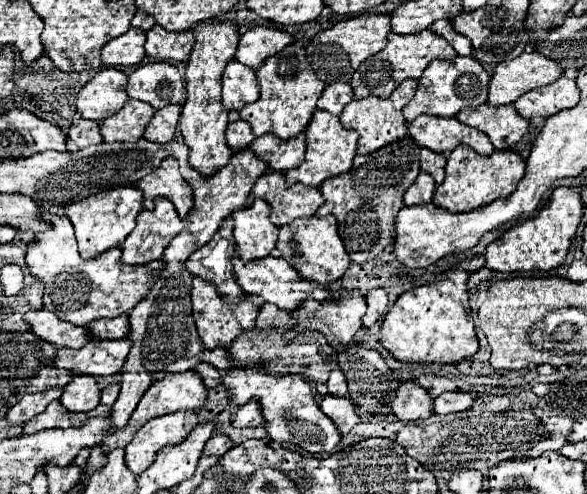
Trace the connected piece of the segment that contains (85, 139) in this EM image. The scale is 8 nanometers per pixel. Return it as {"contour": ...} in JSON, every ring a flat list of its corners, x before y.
{"contour":[[79,119,75,125,71,125,69,139,73,139,79,147,87,147,87,145,103,141,103,137,99,133,99,123,87,121,87,119]]}

